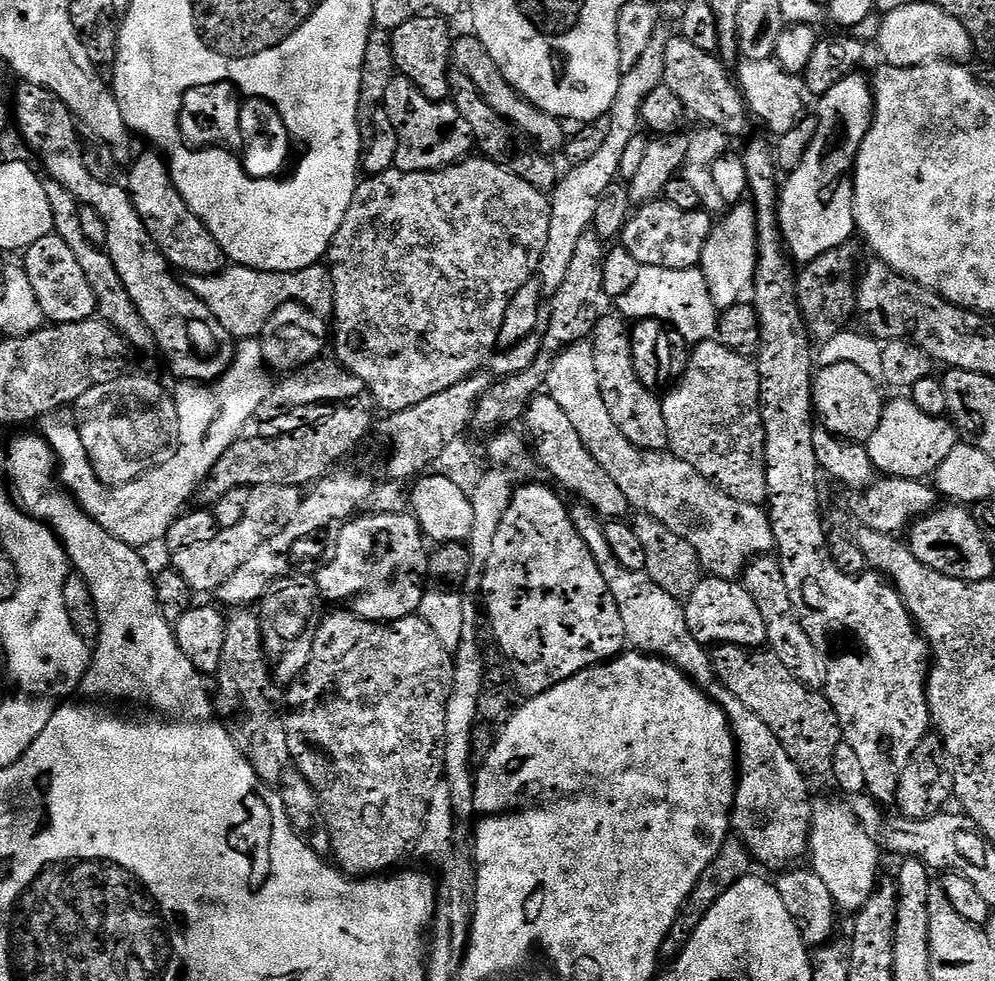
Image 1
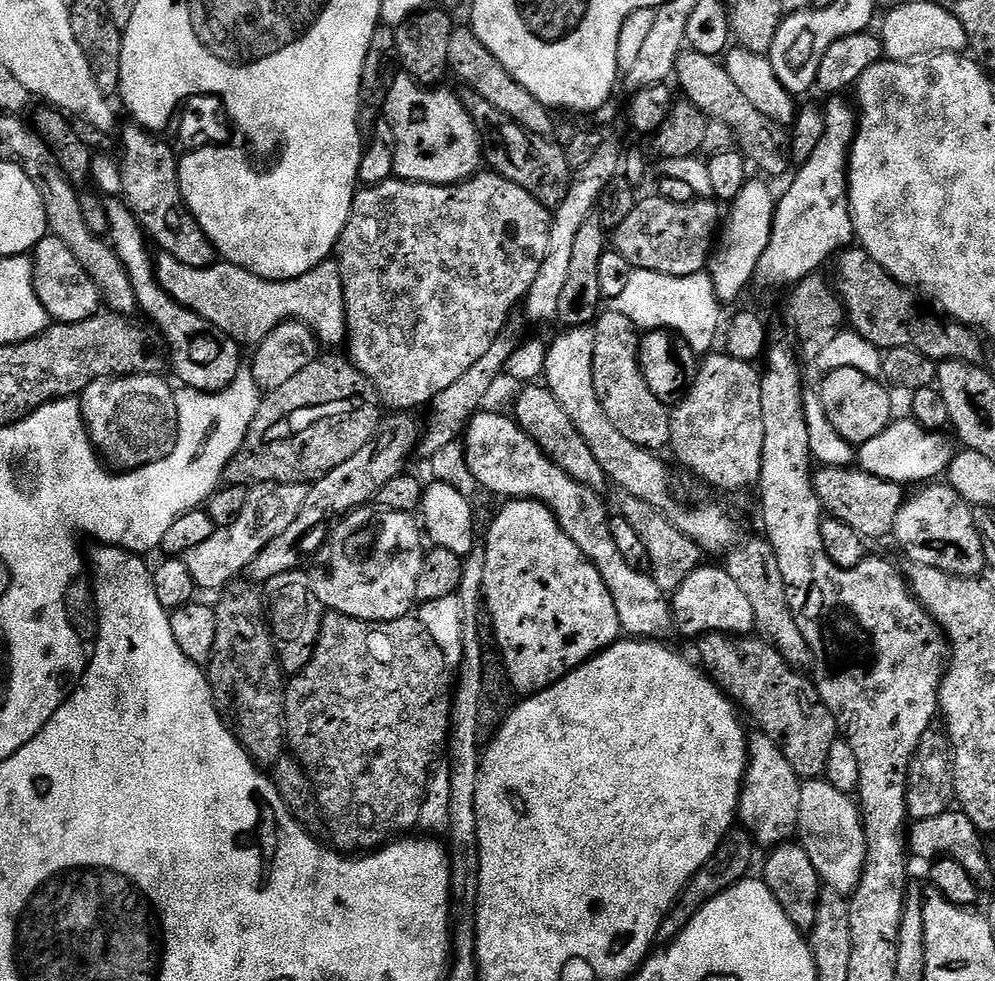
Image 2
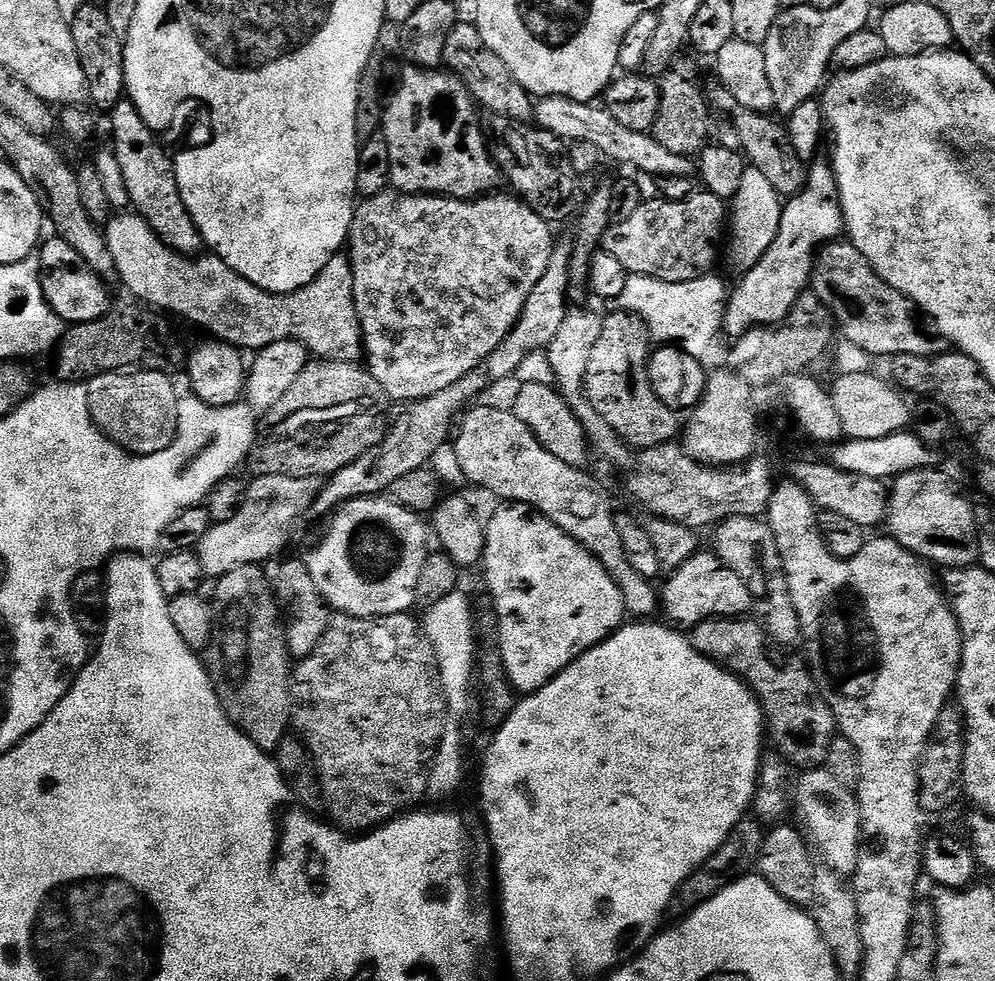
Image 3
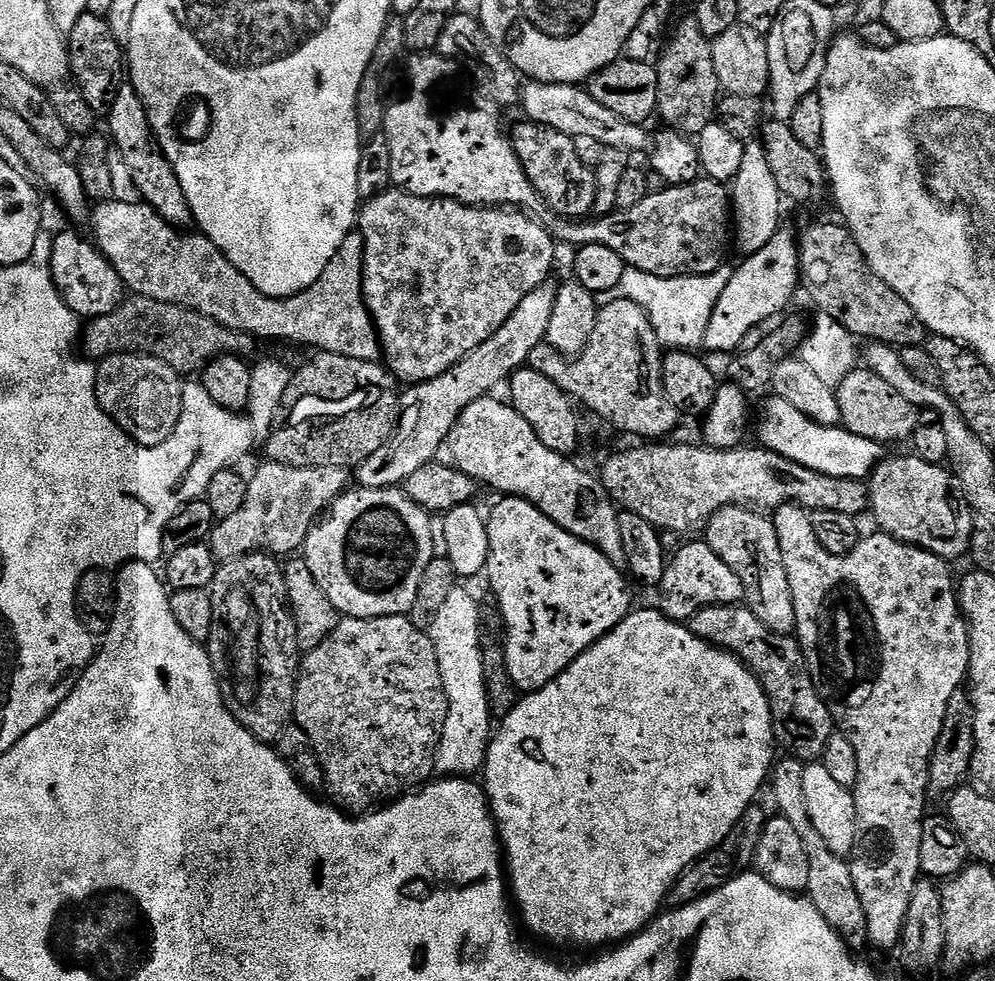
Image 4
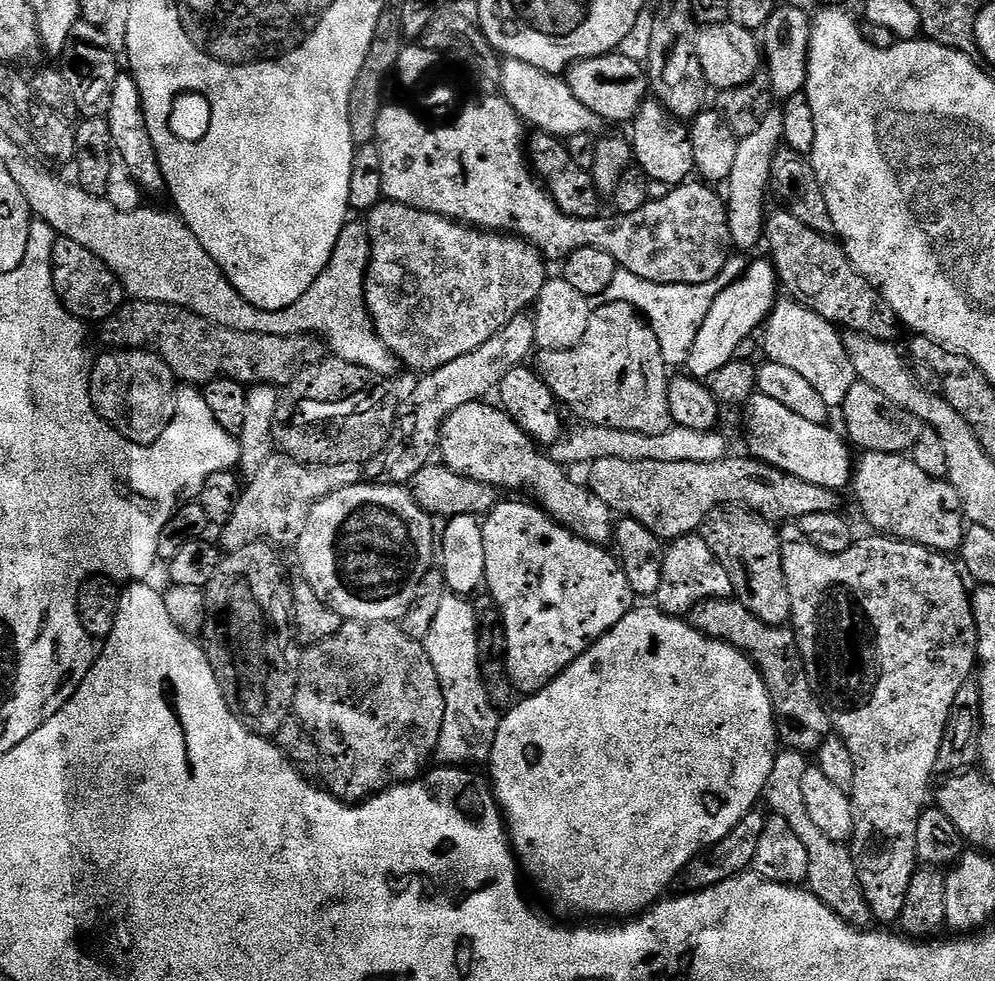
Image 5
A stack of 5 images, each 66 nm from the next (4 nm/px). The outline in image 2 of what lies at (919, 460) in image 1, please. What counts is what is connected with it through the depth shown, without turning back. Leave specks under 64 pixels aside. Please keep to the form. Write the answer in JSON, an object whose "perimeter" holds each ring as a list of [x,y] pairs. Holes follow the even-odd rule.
{"perimeter":[[[911,418],[893,419],[878,438],[870,438],[870,442],[859,445],[858,467],[862,472],[905,486],[924,486],[939,481],[943,477],[940,475],[951,469],[954,455],[953,441],[948,441],[944,435],[943,431],[924,428]]]}

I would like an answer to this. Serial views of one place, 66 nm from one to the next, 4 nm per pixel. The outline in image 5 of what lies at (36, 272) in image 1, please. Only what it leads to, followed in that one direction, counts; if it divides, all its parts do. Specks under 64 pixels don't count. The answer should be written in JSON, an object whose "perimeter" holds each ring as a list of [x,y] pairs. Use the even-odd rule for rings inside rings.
{"perimeter":[[[57,239],[53,248],[53,280],[54,290],[66,310],[83,322],[106,321],[126,302],[124,286],[114,270],[110,270],[110,266],[106,266],[98,254],[92,254],[78,242]]]}

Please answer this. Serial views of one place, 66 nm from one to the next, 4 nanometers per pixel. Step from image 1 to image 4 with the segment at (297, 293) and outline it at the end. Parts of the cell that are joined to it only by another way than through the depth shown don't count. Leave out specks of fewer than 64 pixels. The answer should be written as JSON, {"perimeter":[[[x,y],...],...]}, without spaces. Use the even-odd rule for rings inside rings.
{"perimeter":[[[115,198],[100,202],[91,209],[92,236],[100,253],[114,266],[120,275],[120,281],[129,293],[146,298],[154,298],[158,302],[177,304],[183,308],[202,314],[206,318],[221,324],[242,335],[251,336],[257,341],[289,340],[292,344],[305,344],[308,348],[316,348],[317,353],[329,352],[342,358],[358,358],[359,360],[381,359],[382,353],[375,329],[372,327],[368,307],[364,304],[364,239],[359,231],[353,230],[338,246],[338,254],[330,258],[326,270],[306,290],[297,296],[283,300],[275,300],[272,296],[264,296],[249,280],[242,275],[232,263],[220,253],[220,248],[203,234],[196,236],[179,236],[173,225],[164,221],[148,204],[133,202],[127,204]]]}

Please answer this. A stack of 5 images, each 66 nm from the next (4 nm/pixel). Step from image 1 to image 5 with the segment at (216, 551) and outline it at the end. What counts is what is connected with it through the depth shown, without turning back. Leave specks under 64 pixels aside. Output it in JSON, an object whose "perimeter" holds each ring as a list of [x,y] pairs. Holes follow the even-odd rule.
{"perimeter":[[[274,454],[266,466],[262,466],[262,470],[258,470],[258,474],[247,481],[240,493],[238,510],[234,510],[230,522],[223,525],[221,532],[224,533],[218,537],[219,543],[225,553],[261,542],[273,546],[295,546],[302,538],[302,530],[306,530],[306,518],[310,518],[310,510],[319,500],[363,480],[363,467],[354,462],[338,462],[338,466],[300,464],[283,454]]]}

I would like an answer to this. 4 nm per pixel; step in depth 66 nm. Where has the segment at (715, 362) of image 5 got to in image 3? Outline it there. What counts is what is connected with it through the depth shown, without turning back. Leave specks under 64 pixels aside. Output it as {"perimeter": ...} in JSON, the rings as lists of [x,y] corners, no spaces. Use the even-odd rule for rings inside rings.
{"perimeter":[[[813,163],[808,168],[808,181],[804,183],[802,191],[797,196],[787,197],[781,210],[781,224],[778,226],[777,237],[774,238],[774,242],[770,243],[770,248],[766,250],[761,260],[752,269],[739,277],[740,285],[733,292],[731,289],[726,300],[722,325],[722,332],[725,337],[728,335],[729,338],[735,338],[746,334],[752,328],[769,326],[768,324],[776,326],[787,321],[794,302],[798,302],[800,295],[809,287],[812,278],[812,262],[818,249],[833,240],[841,239],[845,227],[840,195],[838,194],[838,182],[836,175],[832,173],[831,163],[820,163]]]}

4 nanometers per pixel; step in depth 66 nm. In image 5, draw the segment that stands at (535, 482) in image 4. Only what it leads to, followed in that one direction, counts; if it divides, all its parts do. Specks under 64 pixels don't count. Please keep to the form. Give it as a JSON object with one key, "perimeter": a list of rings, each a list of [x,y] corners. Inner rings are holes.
{"perimeter":[[[477,402],[458,406],[458,410],[454,410],[454,414],[450,414],[450,418],[446,418],[446,422],[440,427],[440,447],[438,449],[439,459],[444,467],[454,470],[454,474],[474,478],[474,482],[492,484],[498,490],[529,488],[533,496],[531,499],[556,523],[561,524],[564,528],[569,528],[576,536],[581,536],[583,540],[589,540],[592,544],[607,545],[614,536],[614,514],[606,506],[606,502],[602,502],[602,498],[598,498],[598,494],[594,494],[591,488],[573,479],[561,465],[555,464],[551,455],[544,453],[543,456],[540,453],[543,451],[538,447],[536,441],[527,436],[508,417],[503,407],[497,406],[495,403],[493,403],[494,405],[488,403],[492,402]]]}

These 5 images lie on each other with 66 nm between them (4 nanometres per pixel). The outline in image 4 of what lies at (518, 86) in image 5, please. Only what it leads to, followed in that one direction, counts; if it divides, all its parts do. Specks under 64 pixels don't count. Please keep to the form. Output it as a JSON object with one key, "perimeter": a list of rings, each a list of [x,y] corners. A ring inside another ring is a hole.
{"perimeter":[[[525,83],[520,93],[520,104],[531,123],[550,126],[581,141],[593,140],[594,143],[601,144],[599,147],[604,150],[631,154],[640,152],[643,148],[645,151],[650,144],[650,132],[648,136],[644,124],[631,124],[618,118],[613,112],[606,110],[606,106],[594,102],[592,95],[583,87],[575,84]]]}

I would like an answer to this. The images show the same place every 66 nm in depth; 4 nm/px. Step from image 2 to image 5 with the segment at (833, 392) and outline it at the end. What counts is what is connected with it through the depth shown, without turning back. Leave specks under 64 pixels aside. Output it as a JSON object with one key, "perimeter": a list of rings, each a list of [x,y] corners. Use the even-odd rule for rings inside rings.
{"perimeter":[[[857,380],[854,386],[850,386],[850,394],[846,394],[842,405],[843,412],[845,428],[843,431],[847,439],[864,452],[911,453],[912,447],[916,445],[926,427],[918,417],[910,414],[910,410],[902,410],[898,402],[890,402],[886,394],[874,390],[874,386],[861,380]]]}

